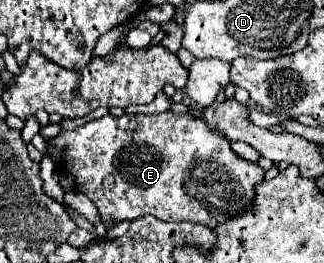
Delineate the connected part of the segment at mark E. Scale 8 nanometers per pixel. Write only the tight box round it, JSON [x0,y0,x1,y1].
[53,112,263,228]

